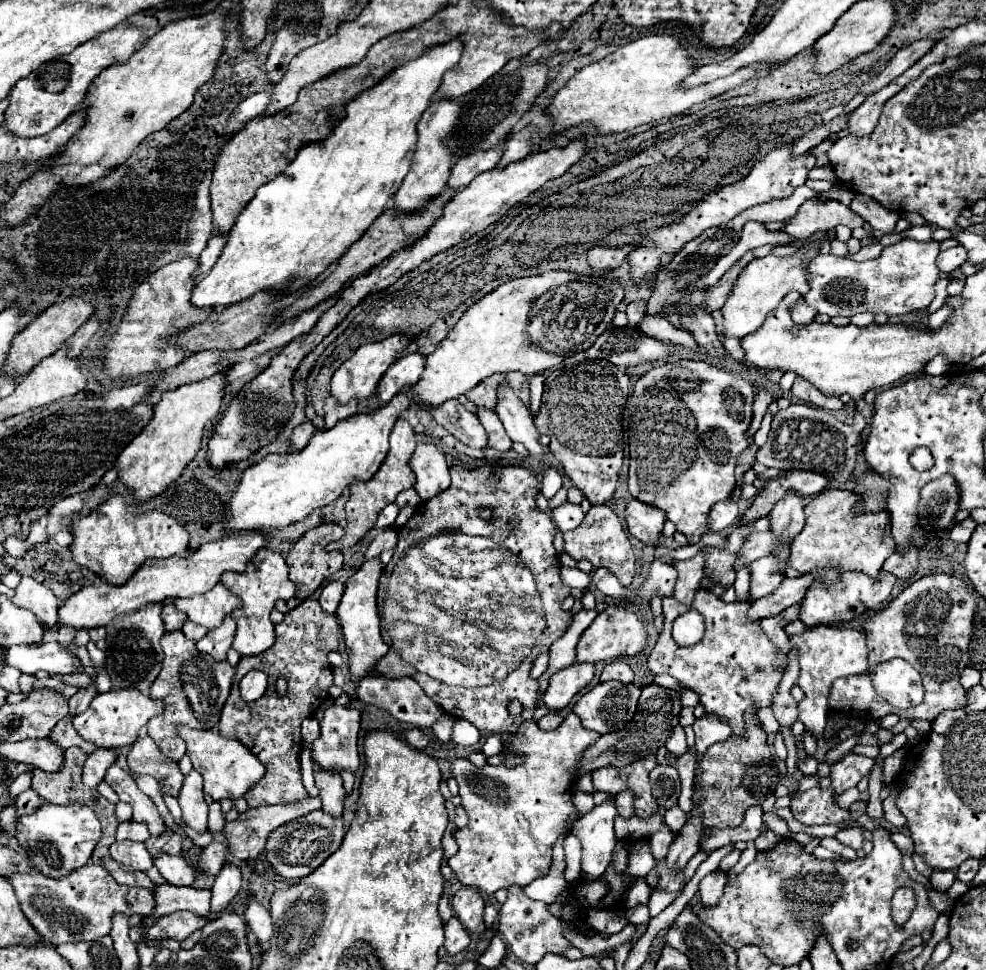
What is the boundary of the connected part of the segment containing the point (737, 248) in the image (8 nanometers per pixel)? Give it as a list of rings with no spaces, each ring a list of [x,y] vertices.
[[[748,221],[742,229],[742,235],[740,235],[740,241],[734,245],[734,249],[724,255],[716,265],[714,269],[708,271],[708,275],[704,279],[700,279],[700,285],[702,287],[712,287],[718,283],[718,279],[746,253],[746,251],[752,251],[756,247],[762,247],[762,245],[780,245],[780,243],[788,243],[792,241],[792,237],[788,237],[786,233],[782,231],[766,231],[762,223],[756,223],[756,221]]]

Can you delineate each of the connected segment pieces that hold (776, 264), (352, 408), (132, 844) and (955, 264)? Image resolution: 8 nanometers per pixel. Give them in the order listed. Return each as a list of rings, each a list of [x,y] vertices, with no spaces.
[[[800,249],[790,257],[776,257],[776,255],[766,255],[762,259],[754,259],[738,277],[732,295],[728,297],[726,305],[722,307],[724,315],[724,335],[726,337],[736,337],[742,339],[762,327],[766,317],[780,305],[780,301],[790,293],[798,291],[800,295],[806,295],[810,291],[808,283],[810,271],[806,265],[806,251]]]
[[[328,397],[326,399],[326,405],[324,405],[324,413],[326,413],[324,415],[324,429],[332,429],[338,421],[356,415],[358,413],[358,403],[356,401],[350,401],[346,405],[340,405],[332,397]]]
[[[130,839],[114,841],[110,845],[110,857],[136,871],[146,871],[152,867],[152,859],[150,859],[146,845],[138,843],[138,841],[130,841]]]
[[[956,245],[952,249],[946,249],[946,251],[940,251],[938,255],[938,269],[942,273],[952,273],[954,269],[958,269],[962,263],[968,261],[968,255],[966,255],[966,249],[962,245]]]

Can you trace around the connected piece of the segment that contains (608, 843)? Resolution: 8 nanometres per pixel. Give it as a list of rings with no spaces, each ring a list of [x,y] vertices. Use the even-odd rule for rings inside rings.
[[[614,797],[596,805],[590,813],[574,821],[572,831],[582,841],[582,879],[594,881],[601,877],[611,861],[616,845]]]

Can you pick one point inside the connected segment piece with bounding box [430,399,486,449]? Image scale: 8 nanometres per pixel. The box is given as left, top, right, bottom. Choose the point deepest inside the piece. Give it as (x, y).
(453, 416)

